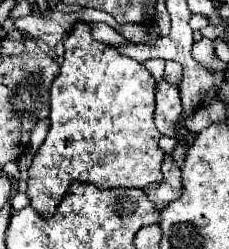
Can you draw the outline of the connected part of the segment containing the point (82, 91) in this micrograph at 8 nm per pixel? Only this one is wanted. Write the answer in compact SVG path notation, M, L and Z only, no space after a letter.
M77 20L73 24L73 28L67 34L67 38L65 38L63 44L65 44L65 56L63 56L63 62L61 62L61 72L59 72L59 76L51 84L51 116L49 116L51 118L51 126L49 126L49 132L45 136L45 142L41 144L41 148L37 150L37 154L33 156L33 164L29 166L29 188L27 188L27 196L29 196L31 206L35 208L35 212L41 214L41 216L51 216L57 210L57 206L63 200L69 184L75 182L75 180L97 184L97 188L147 188L151 184L163 180L163 172L161 172L163 150L157 144L161 134L159 134L159 130L155 128L155 122L153 122L153 110L155 110L155 78L149 74L149 70L141 62L137 62L137 60L121 54L113 46L99 44L91 36L91 26L87 22L83 22L83 20Z

